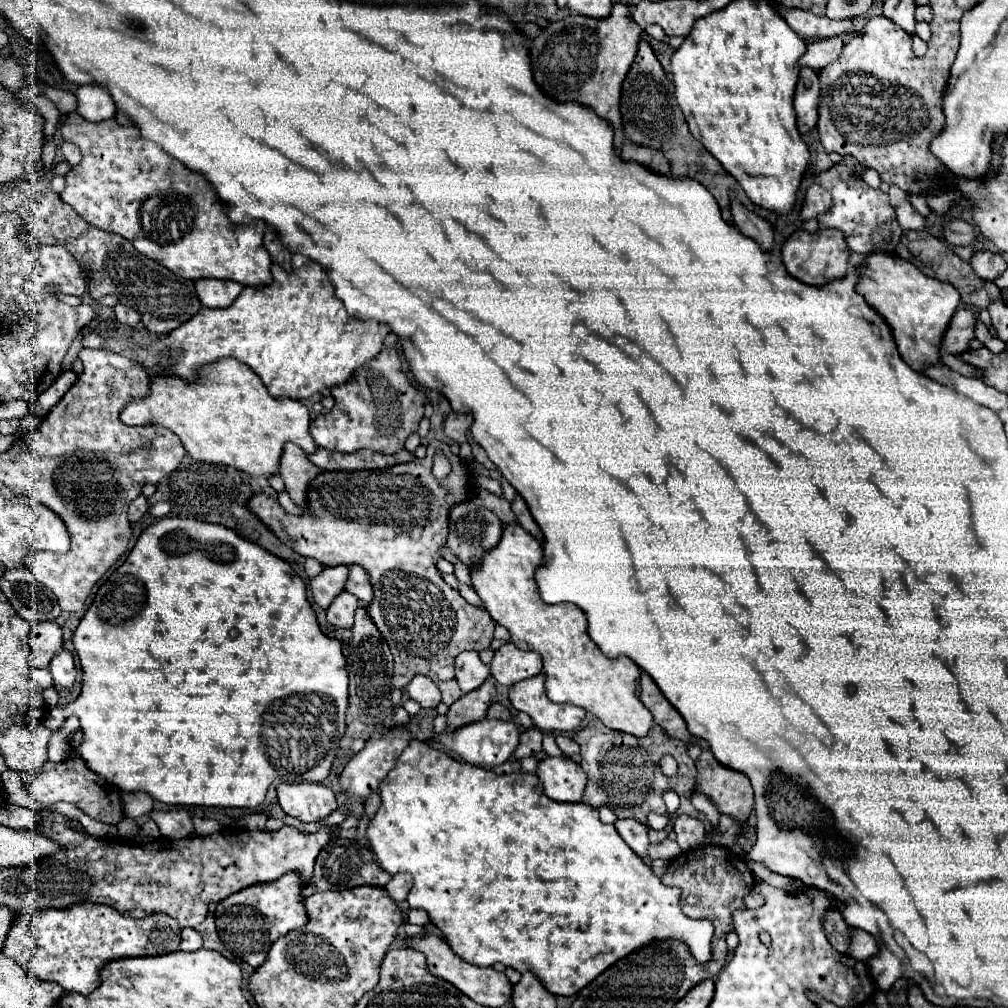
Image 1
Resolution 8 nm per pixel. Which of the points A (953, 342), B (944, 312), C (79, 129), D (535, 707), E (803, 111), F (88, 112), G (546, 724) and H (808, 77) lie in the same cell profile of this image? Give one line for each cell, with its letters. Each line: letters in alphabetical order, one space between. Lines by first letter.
A
B
C
D G
E H
F

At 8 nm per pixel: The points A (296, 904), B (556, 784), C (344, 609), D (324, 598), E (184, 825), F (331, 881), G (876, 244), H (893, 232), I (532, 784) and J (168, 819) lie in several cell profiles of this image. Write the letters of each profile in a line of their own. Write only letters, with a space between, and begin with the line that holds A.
A
B
C
D
E J
F
G H
I

